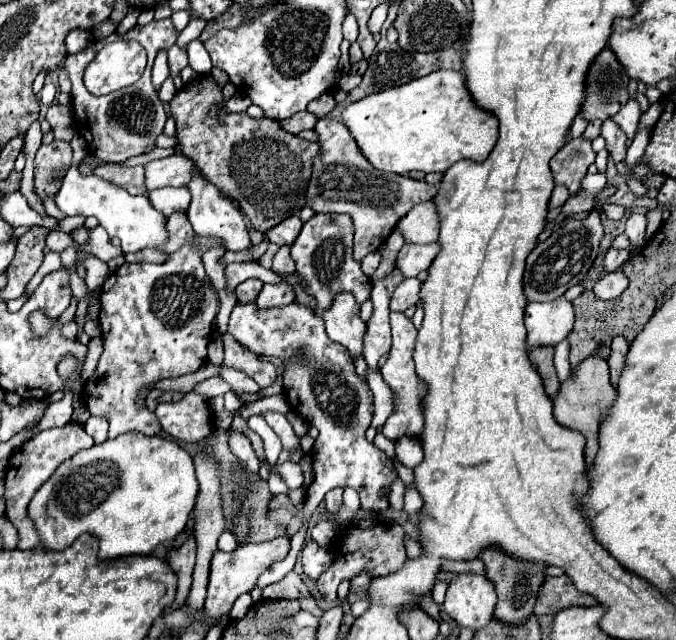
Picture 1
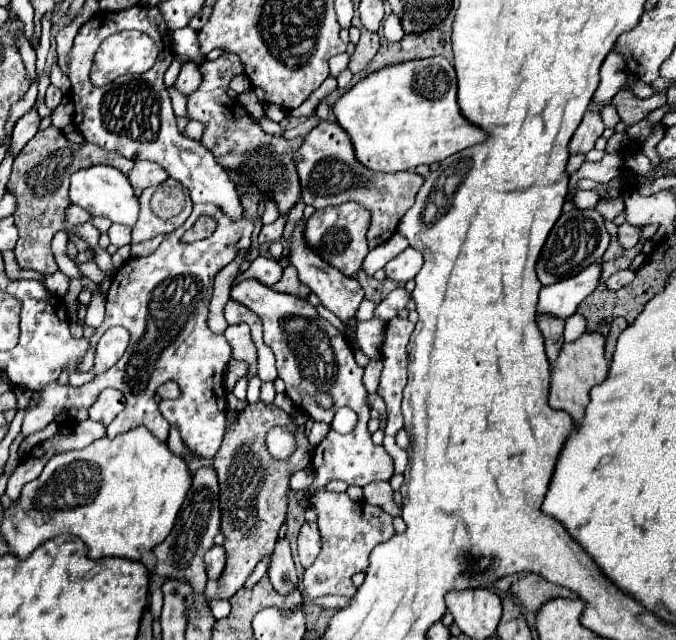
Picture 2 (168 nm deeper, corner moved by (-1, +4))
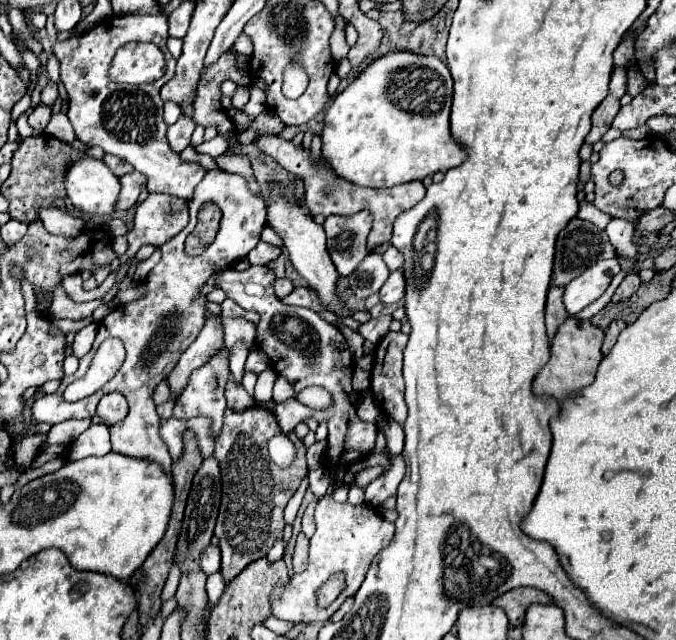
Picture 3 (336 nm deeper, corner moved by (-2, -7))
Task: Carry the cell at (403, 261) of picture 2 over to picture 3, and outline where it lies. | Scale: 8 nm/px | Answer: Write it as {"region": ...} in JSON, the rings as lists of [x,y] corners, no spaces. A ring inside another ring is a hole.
{"region":[[[401,269],[399,271],[393,271],[389,275],[389,279],[381,287],[379,295],[381,295],[381,301],[387,303],[387,305],[389,303],[397,303],[397,301],[401,301],[405,297],[405,275],[403,275]]]}

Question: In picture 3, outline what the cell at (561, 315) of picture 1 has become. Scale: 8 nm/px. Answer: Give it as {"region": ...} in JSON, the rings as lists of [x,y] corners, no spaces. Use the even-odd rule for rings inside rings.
{"region":[[[617,257],[601,261],[591,265],[581,277],[573,279],[563,293],[563,303],[569,315],[579,313],[583,307],[587,307],[589,303],[593,303],[595,299],[599,299],[605,289],[609,287],[613,275],[619,273],[619,261]]]}

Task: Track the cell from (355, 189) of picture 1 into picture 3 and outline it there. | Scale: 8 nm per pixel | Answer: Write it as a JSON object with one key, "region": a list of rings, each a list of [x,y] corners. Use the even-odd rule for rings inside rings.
{"region":[[[263,135],[257,139],[257,145],[263,153],[271,155],[281,167],[285,167],[289,173],[295,173],[297,177],[303,179],[305,183],[305,203],[311,215],[325,215],[329,217],[331,213],[357,213],[357,211],[371,211],[373,215],[373,225],[367,238],[367,248],[371,252],[377,245],[391,241],[393,235],[393,223],[395,219],[411,209],[413,205],[417,205],[423,197],[425,197],[425,187],[421,181],[411,181],[411,183],[403,183],[391,189],[367,189],[367,187],[359,187],[353,185],[349,181],[345,181],[343,177],[335,175],[335,171],[331,167],[327,167],[327,163],[323,163],[323,159],[319,157],[317,161],[311,155],[311,149],[305,147],[297,147],[291,141],[283,141],[277,135]]]}

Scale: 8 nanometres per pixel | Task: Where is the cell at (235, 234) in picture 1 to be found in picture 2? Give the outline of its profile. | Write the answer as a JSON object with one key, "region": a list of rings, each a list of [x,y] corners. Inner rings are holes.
{"region":[[[132,6],[118,12],[100,12],[84,22],[74,38],[68,56],[68,78],[72,82],[72,102],[74,102],[74,126],[86,136],[86,142],[102,146],[110,152],[118,152],[130,160],[150,160],[160,164],[170,178],[178,180],[190,190],[192,202],[214,202],[230,218],[238,220],[242,216],[242,204],[236,194],[234,182],[230,182],[228,172],[214,160],[212,152],[206,150],[198,140],[186,138],[176,126],[176,116],[172,112],[170,94],[162,82],[164,72],[172,64],[174,52],[170,46],[170,34],[162,20],[158,8]],[[136,28],[148,34],[160,46],[160,56],[152,70],[132,76],[130,82],[110,82],[106,86],[90,84],[90,68],[98,44],[116,34],[118,30]]]}

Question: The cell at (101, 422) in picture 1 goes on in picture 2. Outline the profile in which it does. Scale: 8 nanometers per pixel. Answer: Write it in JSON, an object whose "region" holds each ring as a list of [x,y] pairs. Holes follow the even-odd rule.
{"region":[[[106,388],[100,392],[98,400],[90,406],[90,418],[96,422],[102,422],[104,426],[108,426],[118,412],[124,410],[124,396],[120,390],[114,388]]]}

